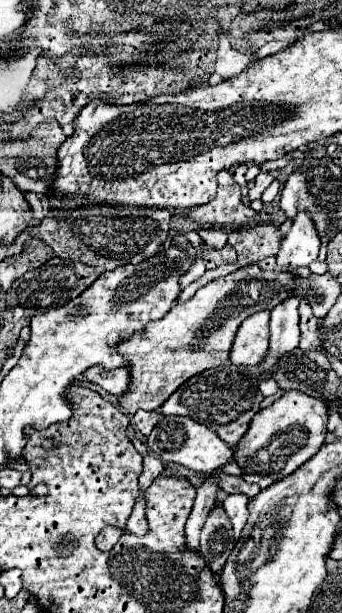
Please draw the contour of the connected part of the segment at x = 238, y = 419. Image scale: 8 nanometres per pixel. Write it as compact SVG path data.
M229 362L221 368L213 368L199 376L193 376L191 380L187 380L187 384L181 384L177 392L171 394L171 398L161 406L161 412L165 416L179 414L193 418L195 422L217 432L217 436L223 438L229 446L235 446L247 432L251 416L255 416L255 412L261 410L259 404L265 396L259 390L259 382L261 380L257 366L243 368Z

